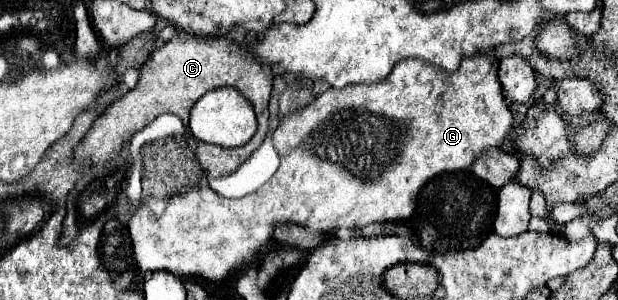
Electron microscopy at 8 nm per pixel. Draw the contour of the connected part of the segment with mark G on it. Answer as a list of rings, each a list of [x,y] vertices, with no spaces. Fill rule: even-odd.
[[[474,55],[474,57],[464,57],[458,71],[454,73],[446,73],[440,71],[440,67],[434,67],[430,63],[424,63],[422,59],[402,59],[400,63],[396,63],[396,67],[392,69],[390,77],[386,77],[380,83],[370,83],[370,85],[346,85],[344,89],[328,89],[326,93],[322,93],[320,97],[316,97],[314,103],[288,113],[280,125],[276,127],[276,131],[272,133],[272,141],[274,147],[282,159],[278,171],[274,173],[274,177],[260,187],[258,191],[242,197],[242,199],[226,199],[222,195],[218,195],[216,191],[212,191],[210,187],[198,187],[198,189],[190,189],[186,195],[174,195],[166,201],[166,209],[160,217],[154,217],[152,211],[148,209],[146,203],[142,203],[130,223],[128,223],[128,231],[130,231],[130,239],[132,239],[132,249],[134,249],[134,259],[138,263],[138,269],[142,273],[146,271],[170,271],[174,275],[202,275],[204,279],[212,279],[212,281],[220,281],[224,279],[232,269],[236,267],[244,267],[248,265],[254,255],[258,253],[258,249],[272,237],[272,231],[278,223],[296,223],[302,227],[308,227],[312,231],[320,231],[320,233],[332,233],[338,227],[366,227],[370,223],[384,223],[384,221],[402,221],[408,219],[414,209],[416,209],[416,201],[418,201],[418,193],[424,187],[424,183],[440,173],[450,173],[450,171],[460,171],[460,169],[468,169],[476,157],[480,157],[480,153],[484,149],[490,147],[498,147],[500,141],[508,135],[508,129],[512,127],[512,113],[504,101],[504,93],[498,81],[498,65],[490,61],[488,55]]]

